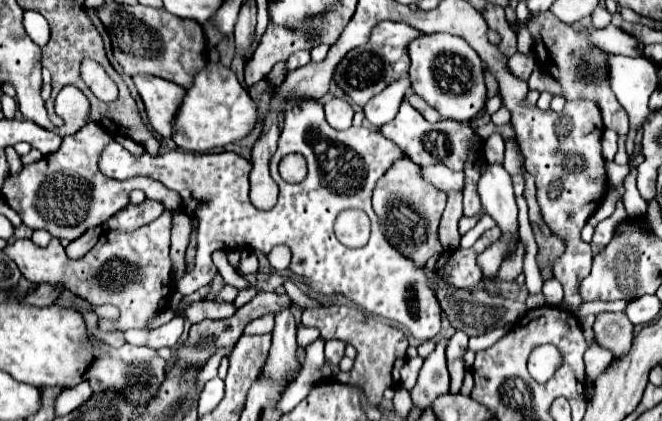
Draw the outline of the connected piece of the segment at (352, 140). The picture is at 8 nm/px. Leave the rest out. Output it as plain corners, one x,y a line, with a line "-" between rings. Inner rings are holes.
292,99
289,105
286,105
284,111
284,126
280,133
280,141
278,141
278,151
276,151
276,155
272,157
272,161
269,164
269,170
271,177
276,181
279,187
279,195
278,201
270,211
260,211
260,209
256,209
252,203
250,203
249,199
249,174
252,169
252,162
250,160
244,159
244,157
240,157
240,155
236,155
236,153
228,153
228,151
224,151
224,153
182,153
182,151
168,151
168,153
164,153
164,155
158,155
158,157
152,157
150,153
144,153
144,155
132,155
128,149
124,149
118,141
110,141
106,147
104,147
104,151
100,153
100,161
98,161
98,165
100,165
100,171
106,175
106,177
110,177
110,179
118,179
118,181
124,181
124,179
132,179
132,177
150,177
150,179
154,179
154,181
160,181
162,185
166,185
168,189
174,189
174,191
178,191
180,193
180,197
182,197
182,209
190,215
190,217
194,217
194,219
198,219
198,227
196,227
196,231
198,231
198,253
196,253
196,265
194,265
194,269
180,281
180,293
192,293
192,291
196,291
196,289
200,289
200,287
204,287
204,285
208,285
212,279
214,279
214,275
216,275
216,267
214,267
214,263
212,263
211,255
216,250
224,250
224,247
228,249
228,251
232,251
232,249
248,249
248,247
252,247
254,251
260,251
260,253
270,253
270,249
274,247
274,245
288,245
290,249
292,249
292,263
290,263
290,269
296,273
296,275
300,275
300,277
304,277
306,279
306,283
314,289
314,291
320,291
320,293
326,293
326,295
330,295
330,293
342,293
344,297
348,297
350,301
354,301
358,307
362,307
364,311
368,311
368,313
372,313
372,315
380,315
380,317
386,317
386,319
394,319
394,321
398,321
398,323
402,323
416,339
420,339
420,341
426,341
426,339
432,339
432,337
436,337
438,333
440,333
440,305
438,305
438,301
436,301
436,297
434,297
434,291
430,289
430,285
428,285
428,279
426,279
426,269
424,267
416,267
410,259
406,259
406,257
402,257
392,245
388,245
386,243
386,237
382,237
382,229
380,229
380,225
378,225
378,217
376,217
376,213
372,211
372,203
370,203
370,199
372,199
372,189
374,189
374,185
376,185
376,181
388,171
388,167
398,159
398,157
402,157
404,153
390,141
390,139
386,139
380,131
370,131
370,129
366,129
366,127
352,127
352,129
346,129
346,131
338,131
338,129
332,129
328,123
326,123
326,117
324,117
324,105
320,103
320,101
316,101
316,99
-
289,153
302,153
304,157
306,157
306,161
308,161
308,177
302,181
302,183
298,183
298,185
290,185
290,183
286,183
284,179
281,178
280,173
278,171
278,165
281,159
289,154
-
350,207
354,207
354,209
362,209
368,217
370,217
370,221
372,221
372,235
370,235
370,241
362,247
362,249
350,249
350,247
346,247
346,245
342,245
338,239
336,239
336,235
334,235
334,219
338,217
338,213
342,211
342,209
350,209

